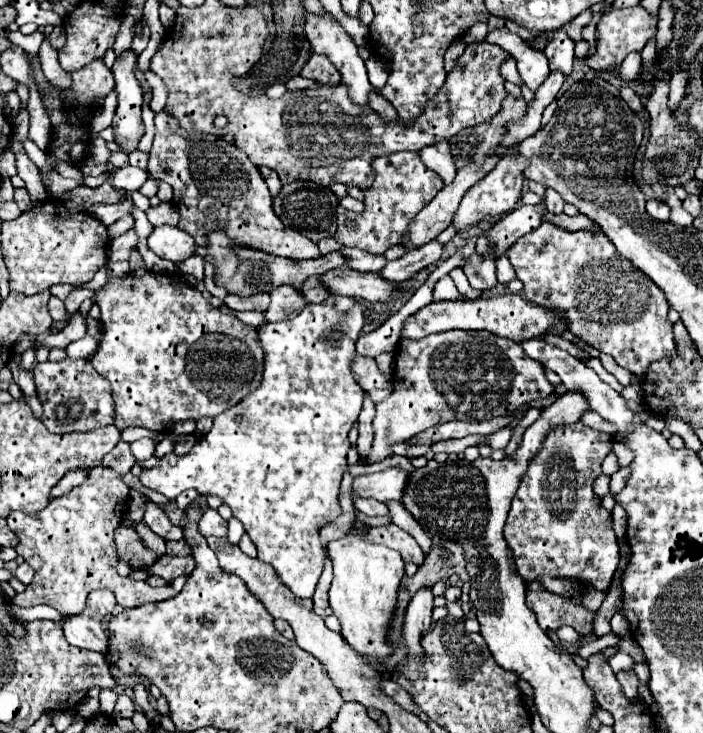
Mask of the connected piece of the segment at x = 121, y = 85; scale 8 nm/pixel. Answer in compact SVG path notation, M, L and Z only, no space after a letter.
M132 50L122 54L120 60L116 60L112 72L116 78L116 90L118 90L118 108L112 122L114 140L120 144L124 154L130 154L138 148L140 138L144 136L144 124L142 124L142 90L134 76L136 56Z

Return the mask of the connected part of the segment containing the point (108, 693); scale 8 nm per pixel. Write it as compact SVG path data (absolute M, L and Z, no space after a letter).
M102 690L100 692L100 712L102 714L112 714L116 698L118 698L116 690Z

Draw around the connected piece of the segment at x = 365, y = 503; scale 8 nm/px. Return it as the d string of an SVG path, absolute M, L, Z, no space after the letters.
M354 498L354 506L368 516L386 516L388 514L388 508L374 498L370 498L370 500L368 498Z

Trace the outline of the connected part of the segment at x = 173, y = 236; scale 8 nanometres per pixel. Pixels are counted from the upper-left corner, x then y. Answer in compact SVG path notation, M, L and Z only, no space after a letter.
M160 226L160 228L154 228L154 232L148 236L148 248L156 256L178 264L178 262L194 256L196 242L190 234L186 234L180 228Z

